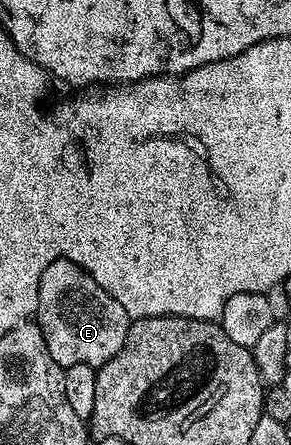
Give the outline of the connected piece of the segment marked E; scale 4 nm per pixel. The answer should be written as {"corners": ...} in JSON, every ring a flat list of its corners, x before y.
{"corners":[[57,259,47,265,38,282,36,322,42,330,44,345,48,345,48,353,52,353,52,361,59,363,63,369,72,365,88,365,97,369,120,353,132,320,128,313,124,313,124,305,120,305,116,297,104,293,104,289,96,285,94,278,83,267,67,259]]}

